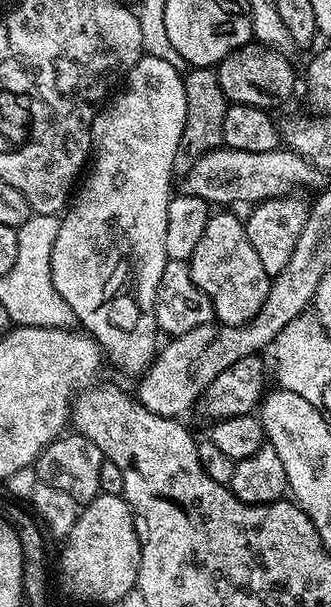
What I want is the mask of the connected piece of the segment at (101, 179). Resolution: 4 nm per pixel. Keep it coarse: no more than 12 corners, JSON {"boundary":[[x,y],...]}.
{"boundary":[[184,73],[95,114],[51,281],[133,378],[157,353]]}

